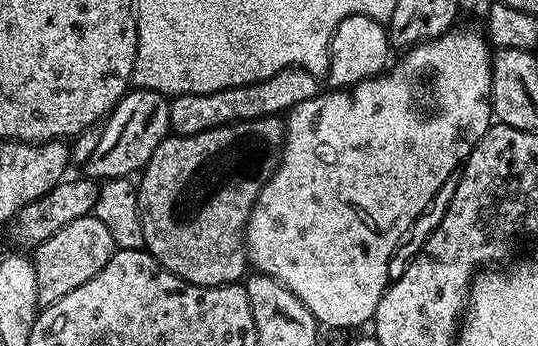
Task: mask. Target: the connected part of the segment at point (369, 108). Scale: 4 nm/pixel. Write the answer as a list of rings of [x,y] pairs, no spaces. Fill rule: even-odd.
[[[460,27],[445,31],[440,37],[429,39],[426,43],[417,43],[403,54],[406,56],[394,68],[391,66],[385,73],[379,73],[373,78],[357,80],[351,91],[323,90],[313,99],[300,101],[300,105],[291,107],[285,116],[286,142],[282,144],[282,158],[278,161],[278,170],[274,172],[274,176],[264,184],[262,192],[258,194],[256,205],[246,222],[246,253],[249,266],[257,274],[270,275],[283,283],[289,291],[296,293],[296,297],[304,301],[312,317],[318,320],[323,328],[362,327],[373,320],[376,305],[380,305],[380,297],[386,292],[392,279],[390,258],[398,247],[398,239],[409,233],[414,218],[425,213],[426,206],[437,197],[438,190],[446,182],[451,182],[452,176],[465,163],[475,145],[484,138],[486,130],[492,126],[492,48],[481,30],[469,31],[466,27]]]

